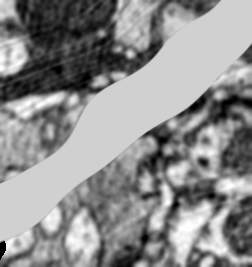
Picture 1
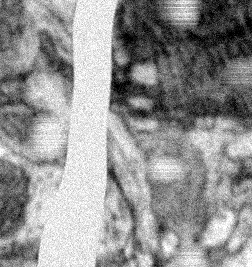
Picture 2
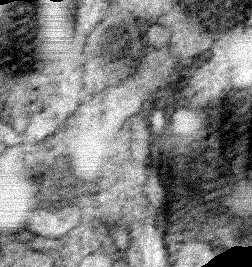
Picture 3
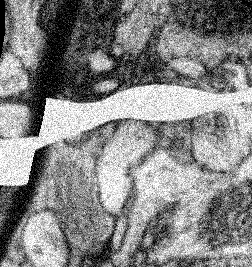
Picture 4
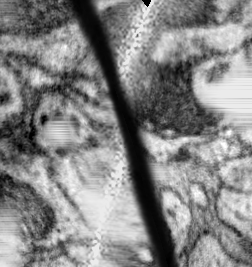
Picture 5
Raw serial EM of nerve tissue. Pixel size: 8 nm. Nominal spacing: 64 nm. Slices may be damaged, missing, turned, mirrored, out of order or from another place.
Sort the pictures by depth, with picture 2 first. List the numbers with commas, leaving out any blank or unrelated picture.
2, 3, 4, 1, 5

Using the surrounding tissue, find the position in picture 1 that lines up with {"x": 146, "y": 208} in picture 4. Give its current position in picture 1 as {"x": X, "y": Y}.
{"x": 184, "y": 208}

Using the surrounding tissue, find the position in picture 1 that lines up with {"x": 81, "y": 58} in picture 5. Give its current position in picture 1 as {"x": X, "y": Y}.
{"x": 158, "y": 31}

